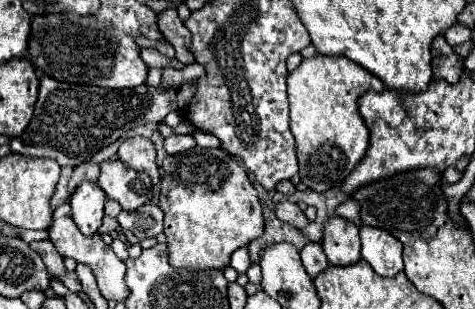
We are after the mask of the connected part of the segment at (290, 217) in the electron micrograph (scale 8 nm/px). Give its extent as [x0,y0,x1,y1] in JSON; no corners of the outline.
[275,201,309,229]

